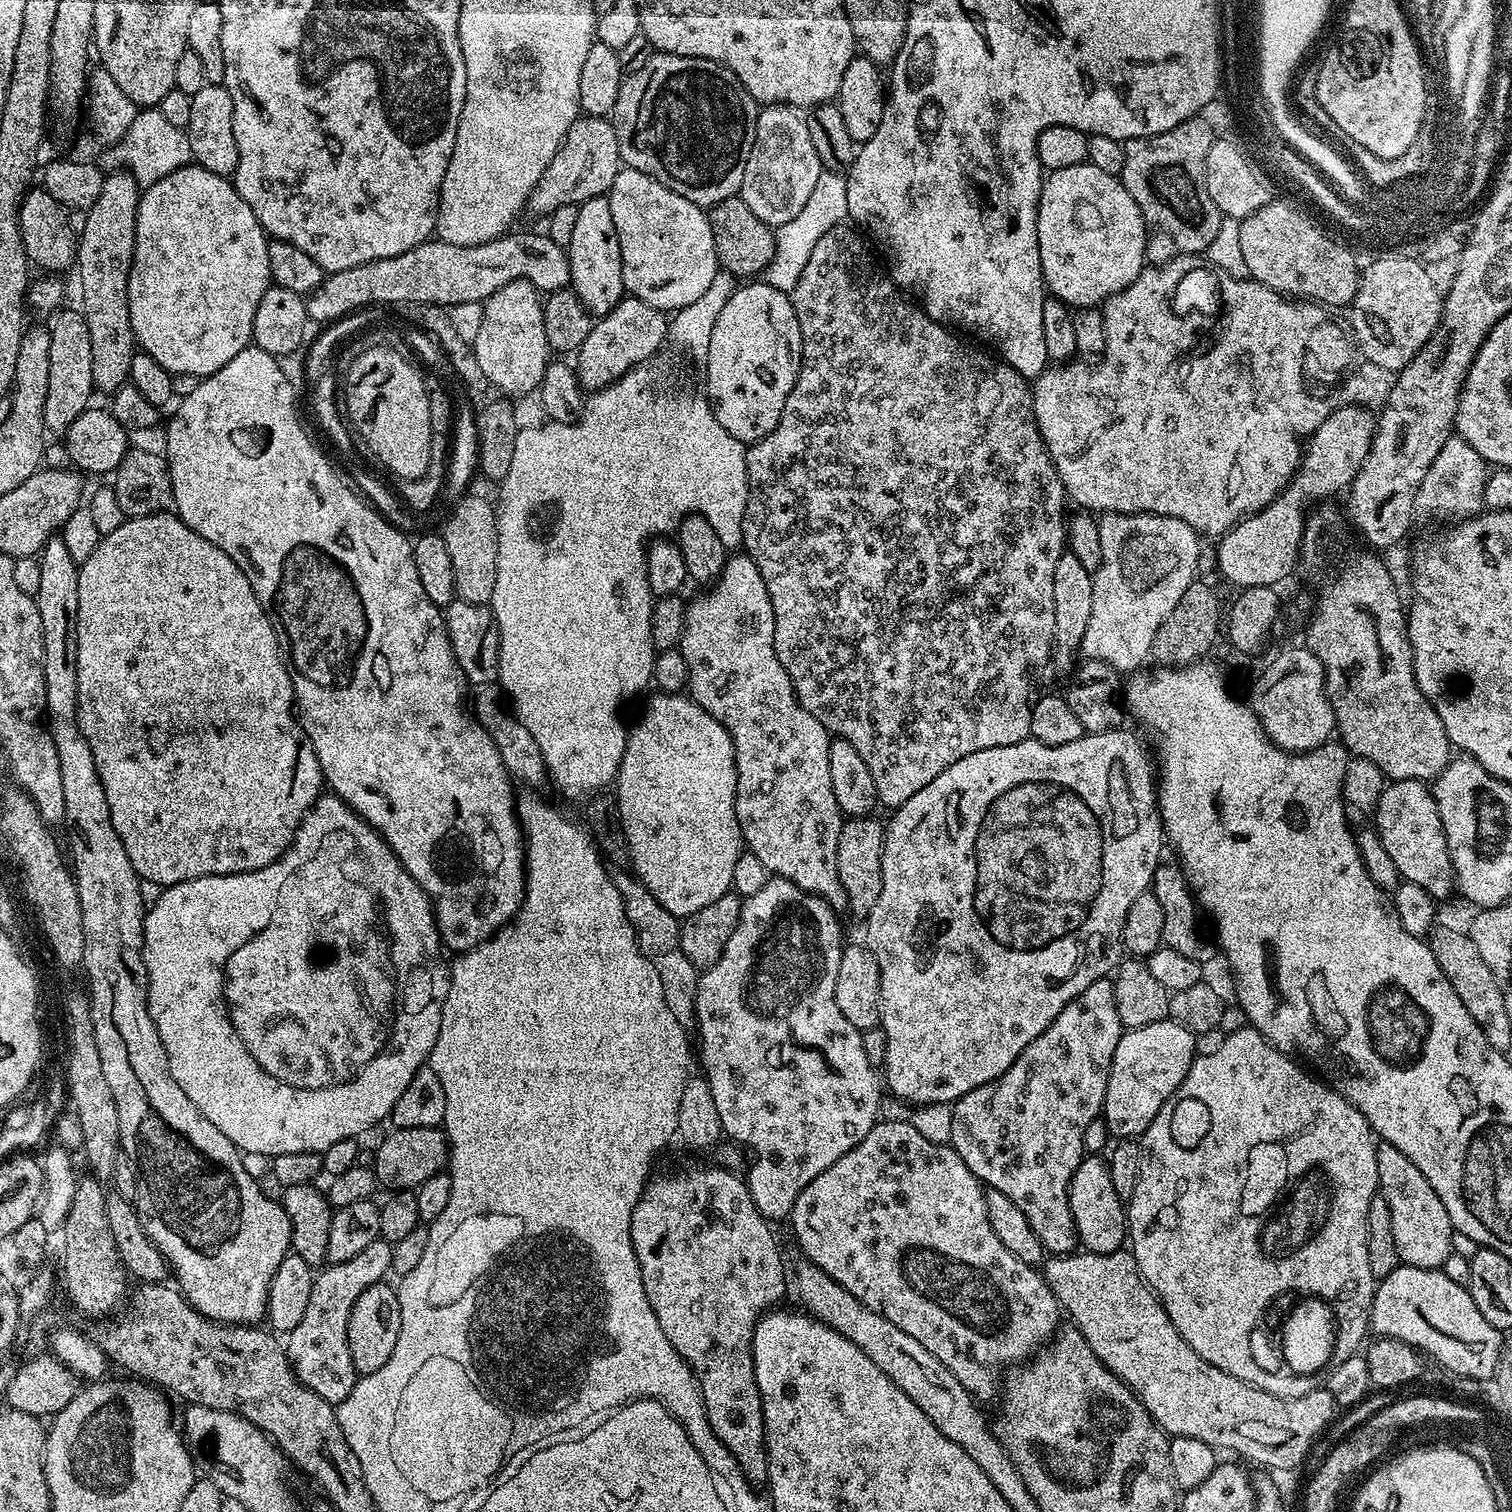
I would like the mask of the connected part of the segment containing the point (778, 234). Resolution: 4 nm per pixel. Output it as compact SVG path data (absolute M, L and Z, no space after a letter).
M821 171L818 183L814 186L814 194L810 194L810 202L798 210L790 222L779 225L775 229L776 249L770 265L770 283L778 290L791 293L802 278L802 270L806 270L806 262L810 262L810 254L814 246L818 246L818 238L826 234L826 230L843 225L849 219L848 207L846 206L847 179L839 172Z

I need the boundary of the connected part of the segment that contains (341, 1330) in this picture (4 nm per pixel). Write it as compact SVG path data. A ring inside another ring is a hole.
M382 1239L370 1242L370 1246L366 1246L366 1250L362 1250L362 1254L354 1254L354 1258L350 1258L346 1262L328 1264L323 1270L315 1273L310 1290L310 1302L306 1306L306 1318L302 1318L302 1322L298 1322L298 1326L294 1326L294 1330L287 1333L288 1361L292 1363L296 1377L299 1378L300 1383L310 1390L314 1390L314 1394L326 1398L326 1402L330 1402L334 1406L341 1404L350 1394L350 1390L354 1390L358 1379L358 1374L354 1370L354 1362L350 1362L350 1346L346 1338L350 1310L354 1306L354 1302L358 1302L358 1294L362 1294L362 1290L366 1290L366 1286L381 1283L387 1277L384 1275L389 1275L391 1267L392 1245Z

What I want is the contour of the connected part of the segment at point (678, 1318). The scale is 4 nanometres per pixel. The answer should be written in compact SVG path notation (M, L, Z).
M711 1166L701 1172L680 1172L677 1176L656 1176L644 1185L644 1195L636 1204L630 1222L630 1238L634 1246L634 1254L638 1258L638 1266L642 1270L642 1286L646 1290L646 1298L658 1318L658 1326L662 1326L662 1334L670 1338L670 1346L690 1365L700 1387L700 1393L706 1406L706 1414L710 1422L710 1433L716 1436L730 1450L733 1458L740 1463L744 1476L753 1485L760 1486L768 1479L768 1450L764 1446L764 1415L760 1391L756 1385L754 1362L752 1361L752 1335L761 1316L775 1309L776 1304L784 1296L784 1260L780 1257L780 1248L776 1245L776 1236L772 1233L773 1225L765 1220L764 1215L754 1206L748 1193L747 1183L737 1173L729 1172L727 1168Z

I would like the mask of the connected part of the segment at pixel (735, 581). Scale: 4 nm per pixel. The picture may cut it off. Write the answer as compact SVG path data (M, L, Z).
M747 554L729 555L724 569L720 571L720 577L701 596L696 596L693 600L687 601L684 609L684 629L680 635L678 645L680 653L686 658L688 663L688 686L687 695L697 704L706 710L730 734L732 745L734 746L734 758L736 759L736 817L743 843L750 851L756 855L756 860L764 868L769 868L772 876L781 876L787 880L793 880L803 892L812 892L816 896L821 896L827 904L834 910L840 910L848 903L846 890L842 890L842 882L838 878L838 834L842 830L845 817L840 811L838 802L834 802L834 786L830 786L830 746L832 740L828 729L810 714L798 702L796 691L792 689L792 679L786 674L782 662L778 662L778 654L774 650L774 606L770 602L770 594L766 590L766 582L762 582L762 574L758 566Z

